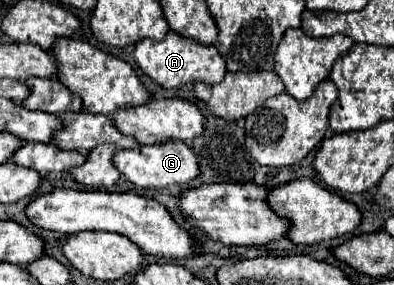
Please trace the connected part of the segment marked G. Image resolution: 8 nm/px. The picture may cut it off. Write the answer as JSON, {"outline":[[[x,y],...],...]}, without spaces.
{"outline":[[[166,141],[160,145],[142,145],[138,149],[120,149],[114,155],[114,165],[118,171],[138,187],[168,187],[168,185],[182,185],[200,175],[200,161],[192,147],[182,141]]]}

